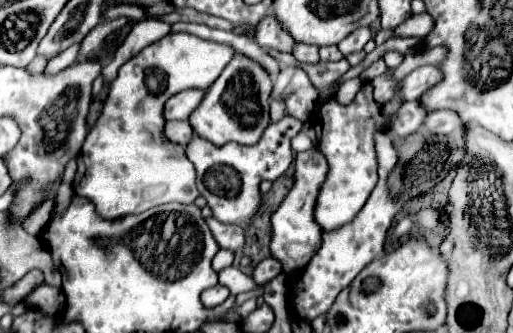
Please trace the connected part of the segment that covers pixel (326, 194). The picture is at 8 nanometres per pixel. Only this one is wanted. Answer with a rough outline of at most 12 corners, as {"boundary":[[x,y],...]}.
{"boundary":[[391,70],[311,124],[329,164],[313,210],[323,230],[375,188],[373,134],[403,104]]}

